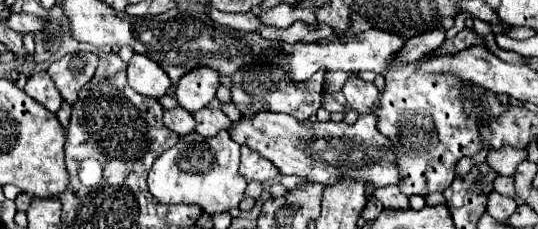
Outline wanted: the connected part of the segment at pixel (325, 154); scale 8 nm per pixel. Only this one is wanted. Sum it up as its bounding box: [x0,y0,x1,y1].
[230,111,400,191]

